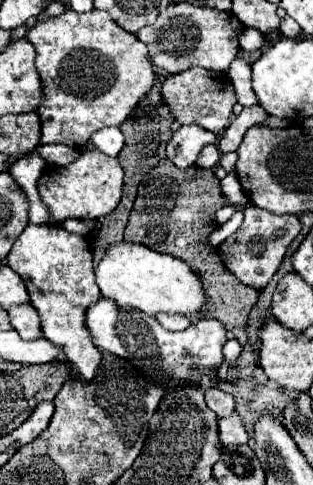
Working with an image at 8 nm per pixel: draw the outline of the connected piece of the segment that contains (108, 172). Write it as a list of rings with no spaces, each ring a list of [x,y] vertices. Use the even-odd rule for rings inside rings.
[[[97,149],[83,151],[73,163],[67,167],[47,167],[45,173],[37,181],[37,191],[41,201],[49,209],[49,219],[55,225],[61,225],[67,219],[85,219],[97,221],[105,217],[119,205],[121,201],[121,187],[123,187],[123,169],[115,157],[103,155]]]

